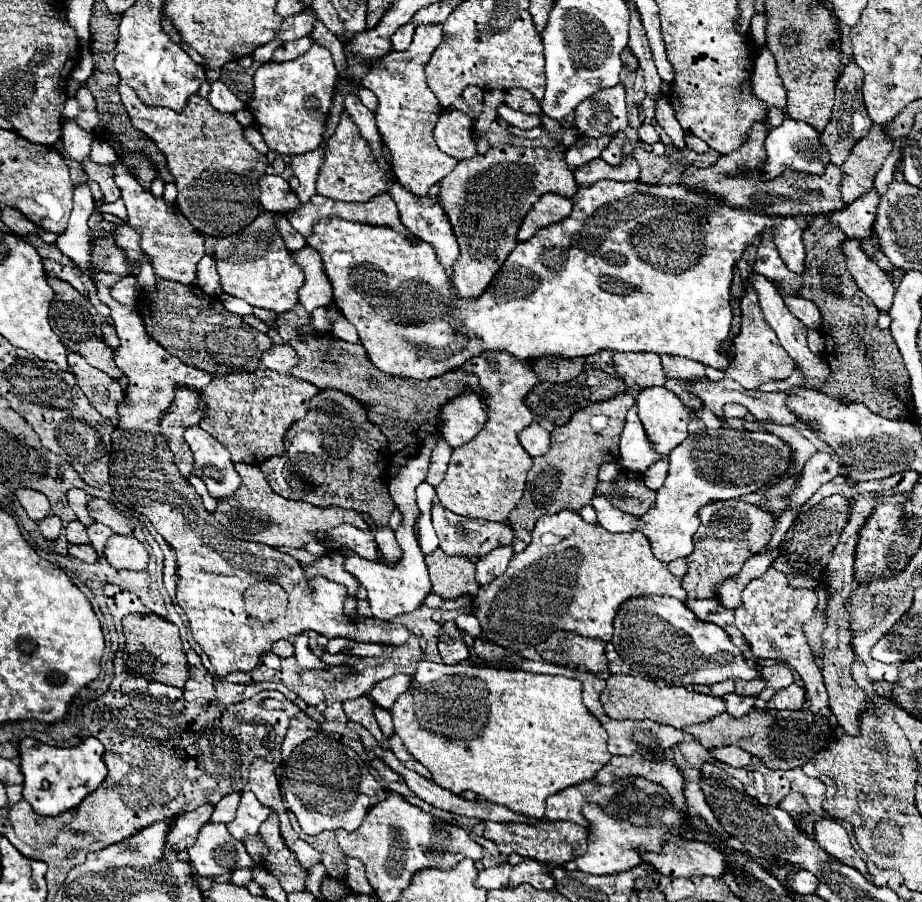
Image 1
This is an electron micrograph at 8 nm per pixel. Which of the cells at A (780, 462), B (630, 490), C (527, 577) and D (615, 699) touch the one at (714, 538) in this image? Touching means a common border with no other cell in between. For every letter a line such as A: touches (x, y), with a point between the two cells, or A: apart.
A: touches (699, 521)
B: apart
C: touches (683, 588)
D: apart

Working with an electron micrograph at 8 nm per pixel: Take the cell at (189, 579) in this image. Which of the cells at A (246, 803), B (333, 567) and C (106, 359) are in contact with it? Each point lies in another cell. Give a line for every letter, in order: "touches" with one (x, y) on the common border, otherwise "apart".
A: apart
B: touches (335, 583)
C: touches (115, 363)

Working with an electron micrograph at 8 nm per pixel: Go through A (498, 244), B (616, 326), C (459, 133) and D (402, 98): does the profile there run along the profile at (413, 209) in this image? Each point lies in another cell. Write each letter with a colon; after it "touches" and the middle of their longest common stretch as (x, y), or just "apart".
A: touches (453, 233)
B: touches (437, 258)
C: apart
D: touches (408, 188)

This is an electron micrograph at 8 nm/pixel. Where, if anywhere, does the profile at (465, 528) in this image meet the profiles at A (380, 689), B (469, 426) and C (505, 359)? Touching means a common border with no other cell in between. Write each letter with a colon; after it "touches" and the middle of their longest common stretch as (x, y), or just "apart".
A: apart
B: apart
C: touches (470, 517)

